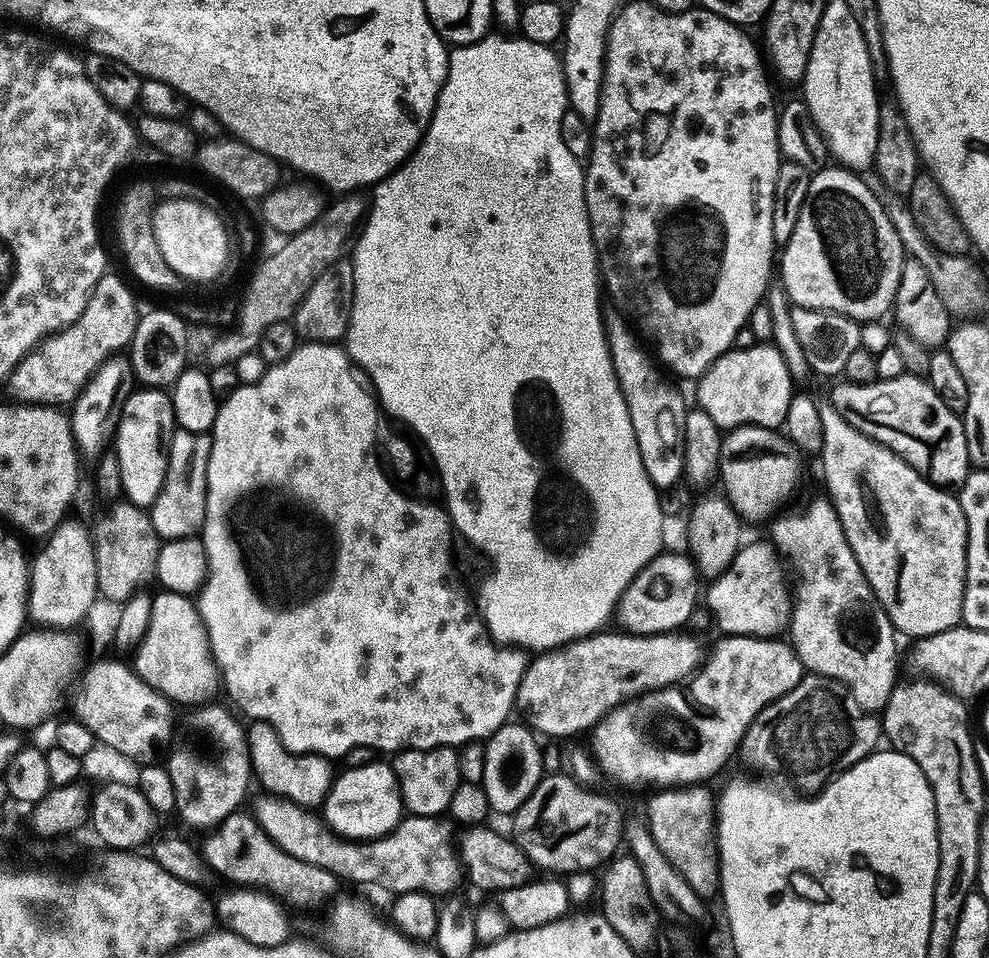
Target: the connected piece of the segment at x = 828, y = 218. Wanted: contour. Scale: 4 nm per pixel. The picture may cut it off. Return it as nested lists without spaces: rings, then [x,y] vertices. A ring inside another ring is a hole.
[[[825,166],[815,173],[810,182],[810,190],[806,194],[806,202],[802,202],[802,214],[798,214],[798,226],[794,226],[794,234],[790,234],[790,242],[783,245],[782,252],[784,257],[778,260],[778,276],[784,279],[782,288],[787,293],[787,298],[793,305],[802,308],[821,308],[827,312],[837,312],[843,316],[848,316],[857,322],[879,321],[880,316],[884,316],[893,311],[893,304],[896,298],[896,291],[899,288],[899,280],[902,278],[902,270],[904,269],[904,261],[906,253],[902,242],[898,238],[898,234],[894,230],[894,226],[888,217],[888,211],[885,210],[881,197],[876,197],[872,193],[872,188],[863,180],[863,175],[857,174],[855,171],[849,170],[843,166]]]

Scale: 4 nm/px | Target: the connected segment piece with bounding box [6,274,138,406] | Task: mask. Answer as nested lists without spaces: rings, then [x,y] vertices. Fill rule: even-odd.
[[[111,274],[101,276],[80,317],[45,336],[32,351],[27,352],[16,363],[6,387],[21,404],[71,405],[98,371],[101,362],[131,345],[137,319],[136,300],[124,285],[123,278]]]

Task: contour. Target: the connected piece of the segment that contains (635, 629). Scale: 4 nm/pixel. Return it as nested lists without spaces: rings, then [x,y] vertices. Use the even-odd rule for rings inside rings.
[[[685,554],[656,556],[635,576],[631,584],[617,600],[614,618],[623,631],[629,635],[663,635],[675,631],[690,616],[696,600],[695,565]]]

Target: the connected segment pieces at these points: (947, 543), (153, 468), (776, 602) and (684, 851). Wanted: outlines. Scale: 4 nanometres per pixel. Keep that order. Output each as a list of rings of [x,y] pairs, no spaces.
[[[821,403],[819,410],[824,430],[822,458],[827,499],[835,508],[846,542],[893,629],[919,638],[957,627],[964,614],[964,579],[968,569],[968,523],[959,499],[915,472],[901,456],[850,426],[831,403]]]
[[[140,386],[137,389],[137,392],[132,392],[129,396],[127,393],[119,405],[118,419],[114,424],[114,455],[120,467],[123,499],[136,508],[148,510],[164,485],[168,469],[166,445],[172,439],[176,415],[172,409],[172,397],[165,389],[151,386]]]
[[[745,543],[736,551],[727,570],[711,583],[708,608],[721,633],[776,638],[781,635],[783,628],[785,631],[789,627],[794,604],[790,592],[780,585],[780,568],[776,565],[777,549],[771,543],[768,544]]]
[[[672,786],[660,790],[648,804],[646,827],[670,866],[690,882],[690,890],[709,898],[720,889],[720,841],[717,839],[718,804],[704,786]]]

